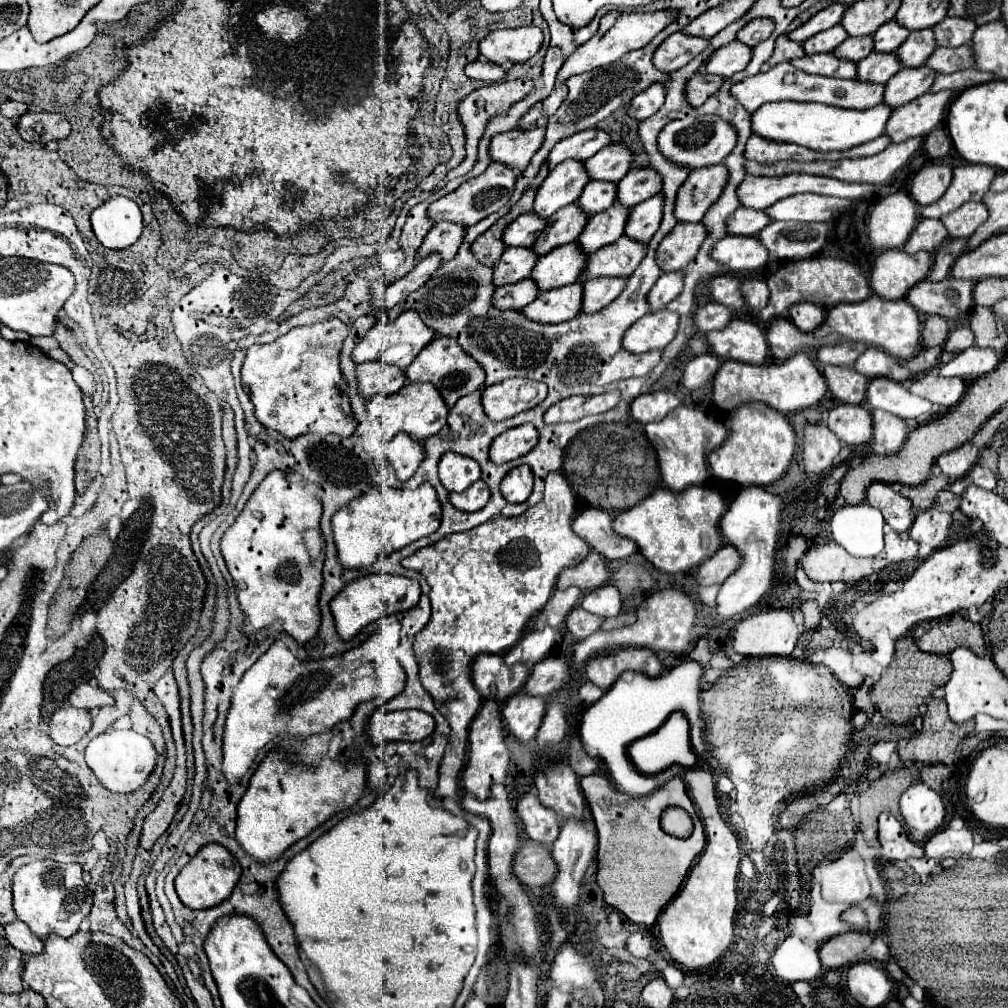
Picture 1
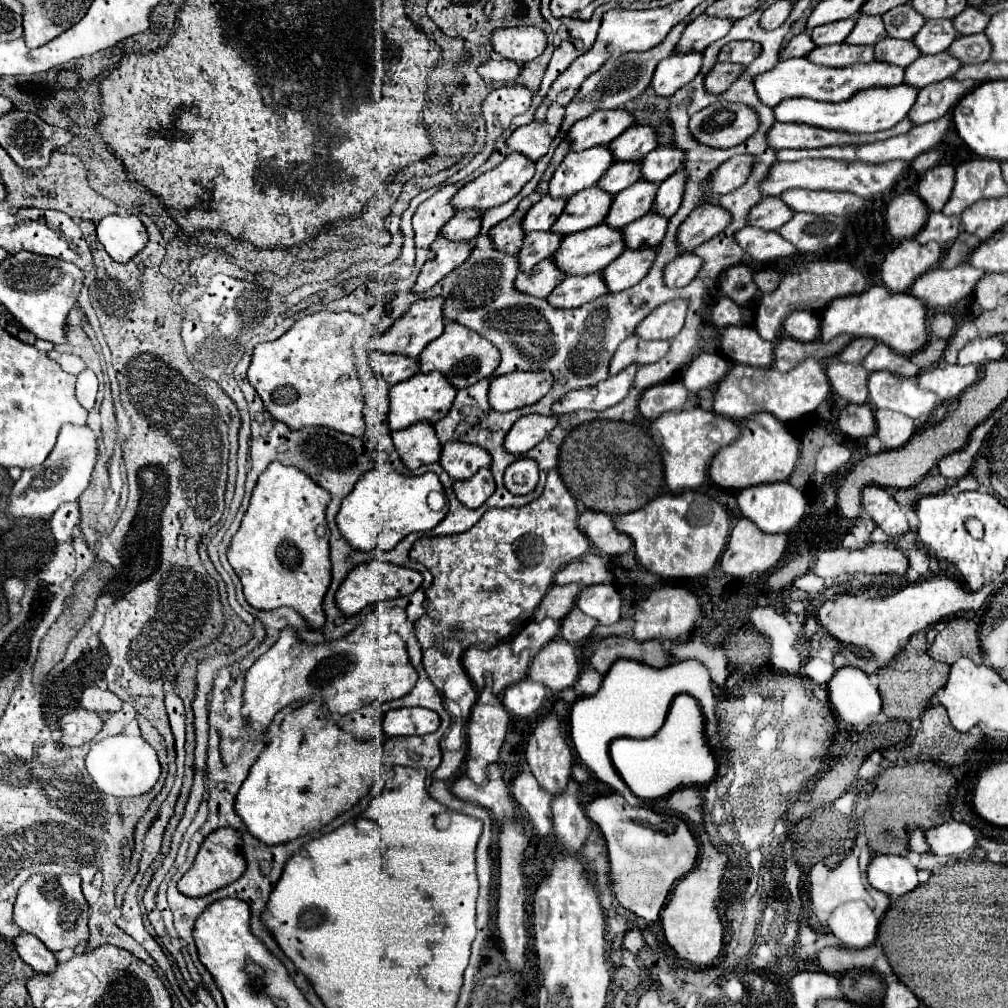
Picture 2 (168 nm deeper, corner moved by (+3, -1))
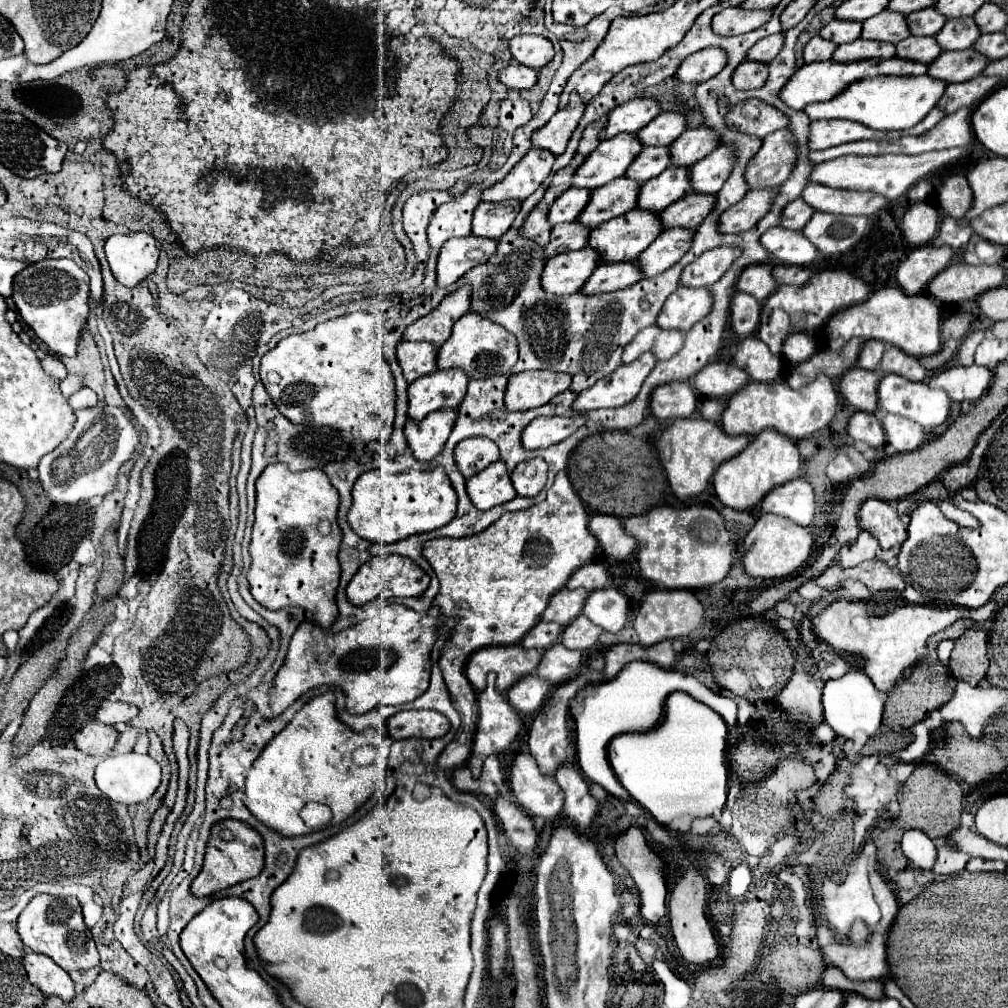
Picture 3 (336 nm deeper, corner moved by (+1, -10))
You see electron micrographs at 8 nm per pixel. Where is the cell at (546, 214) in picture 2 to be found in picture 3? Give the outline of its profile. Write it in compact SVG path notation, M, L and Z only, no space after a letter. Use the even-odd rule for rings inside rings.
M568 189L566 193L562 193L554 201L554 205L550 207L550 213L548 213L550 227L554 227L558 223L574 221L578 217L578 213L586 207L586 201L590 199L590 193L592 191L586 191L586 189Z

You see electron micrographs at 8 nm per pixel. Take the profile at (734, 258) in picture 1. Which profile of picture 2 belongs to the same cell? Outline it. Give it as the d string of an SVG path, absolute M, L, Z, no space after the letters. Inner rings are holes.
M746 226L736 232L736 240L746 248L756 262L770 262L778 258L792 256L796 252L794 244L784 240L776 230L762 230L756 226Z

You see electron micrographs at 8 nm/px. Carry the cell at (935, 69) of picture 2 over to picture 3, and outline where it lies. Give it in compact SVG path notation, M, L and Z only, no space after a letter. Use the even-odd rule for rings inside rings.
M972 49L966 51L944 51L940 53L928 69L928 75L934 79L942 79L946 83L960 83L966 79L974 79L986 67L986 59Z

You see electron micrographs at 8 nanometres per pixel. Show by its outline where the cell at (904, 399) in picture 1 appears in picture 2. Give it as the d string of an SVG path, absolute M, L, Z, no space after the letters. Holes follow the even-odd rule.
M880 370L870 374L868 388L870 388L870 402L876 408L896 410L910 418L928 416L936 408L936 394L920 388L916 378L904 378Z

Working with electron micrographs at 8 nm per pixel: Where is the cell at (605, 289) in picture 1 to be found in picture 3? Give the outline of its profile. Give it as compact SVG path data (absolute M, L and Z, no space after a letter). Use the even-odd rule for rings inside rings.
M690 229L662 231L656 237L656 241L652 241L650 247L636 257L636 265L638 269L642 269L642 279L656 277L658 273L664 273L666 269L670 269L688 251L690 243L692 243Z

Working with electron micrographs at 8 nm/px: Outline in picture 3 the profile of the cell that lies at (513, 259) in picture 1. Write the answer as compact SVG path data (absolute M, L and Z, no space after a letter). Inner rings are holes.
M576 221L572 223L562 223L556 225L550 233L550 241L544 247L544 259L554 257L556 253L566 253L566 251L576 251L586 245L590 229L584 229Z

